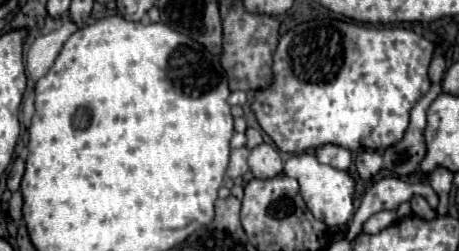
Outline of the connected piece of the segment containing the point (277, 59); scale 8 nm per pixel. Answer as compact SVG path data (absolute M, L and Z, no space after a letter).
M339 19L301 23L279 39L273 55L275 81L271 87L255 93L255 117L261 129L285 153L311 151L323 143L335 143L349 151L387 149L403 139L411 109L431 87L427 69L433 53L435 45L431 41L399 27L369 29Z

